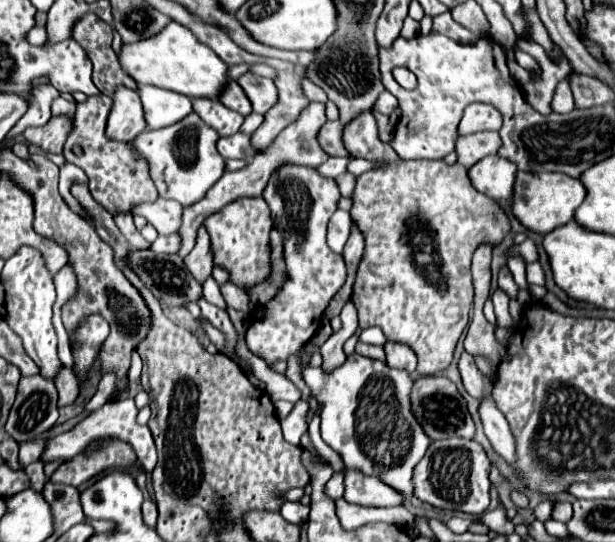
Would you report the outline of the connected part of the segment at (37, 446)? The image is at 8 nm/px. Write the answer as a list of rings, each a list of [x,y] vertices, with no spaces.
[[[33,439],[29,443],[21,443],[19,445],[19,465],[27,467],[33,461],[39,461],[43,451],[45,451],[47,439]]]

